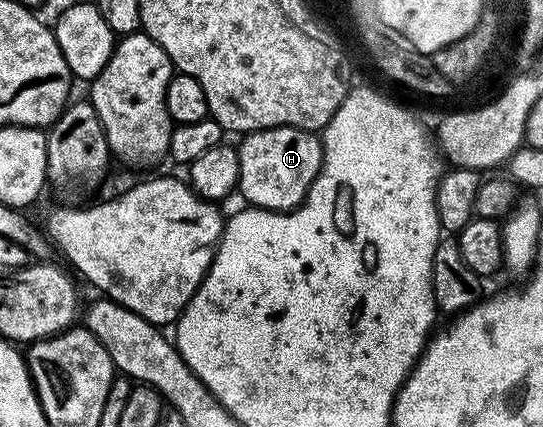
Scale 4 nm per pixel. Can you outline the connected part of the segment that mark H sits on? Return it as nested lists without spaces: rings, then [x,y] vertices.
[[[275,127],[259,129],[256,133],[246,133],[240,138],[241,145],[237,149],[239,155],[239,193],[246,197],[250,206],[258,209],[275,209],[288,211],[296,209],[305,200],[311,183],[321,170],[322,138],[316,132],[295,127]]]

